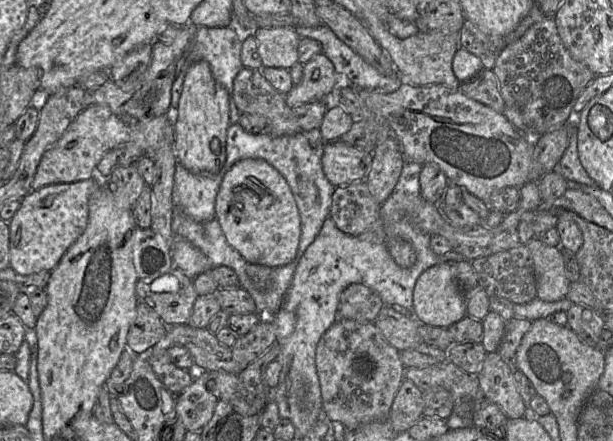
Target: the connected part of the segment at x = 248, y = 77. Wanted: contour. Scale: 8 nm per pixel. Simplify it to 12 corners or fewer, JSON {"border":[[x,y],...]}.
{"border":[[243,67],[232,98],[241,113],[264,116],[267,131],[301,132],[286,95],[260,69]]}

